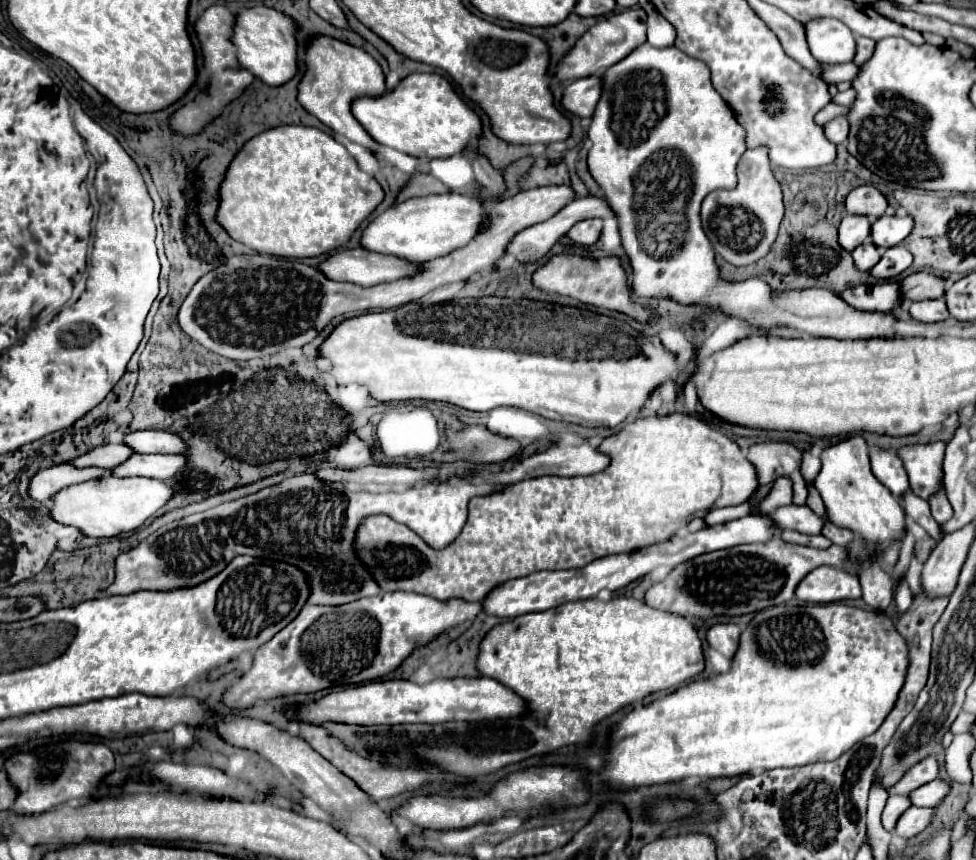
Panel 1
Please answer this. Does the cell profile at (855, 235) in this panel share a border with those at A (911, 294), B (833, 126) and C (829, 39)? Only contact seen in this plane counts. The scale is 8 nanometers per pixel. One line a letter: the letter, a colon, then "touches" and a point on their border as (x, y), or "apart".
A: apart
B: apart
C: apart

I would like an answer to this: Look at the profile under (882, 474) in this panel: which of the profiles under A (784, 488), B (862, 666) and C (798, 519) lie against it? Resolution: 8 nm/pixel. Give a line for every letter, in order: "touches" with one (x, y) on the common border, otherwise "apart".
A: apart
B: apart
C: apart

